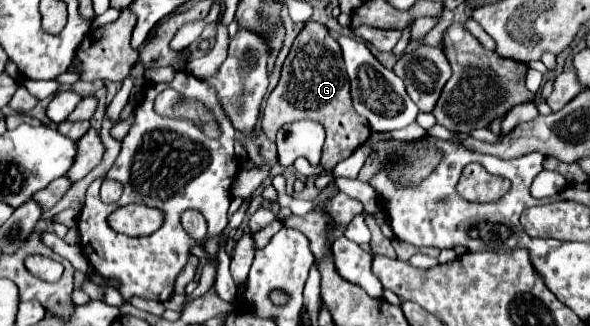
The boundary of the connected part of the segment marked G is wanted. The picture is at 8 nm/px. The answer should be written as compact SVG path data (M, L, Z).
M307 21L303 31L297 35L283 63L281 79L267 99L261 125L267 137L275 141L275 133L283 127L283 123L293 123L297 119L313 119L325 127L327 139L321 155L321 167L325 171L331 171L339 161L347 159L359 145L369 139L371 133L367 119L359 117L351 105L341 47L337 39L331 37L327 27L315 21Z

